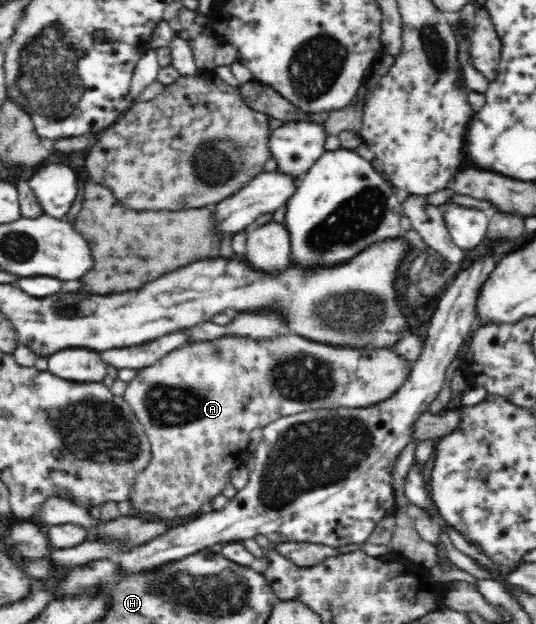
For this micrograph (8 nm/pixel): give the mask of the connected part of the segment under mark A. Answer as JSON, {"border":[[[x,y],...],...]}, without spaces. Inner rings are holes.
{"border":[[[298,335],[276,336],[275,339],[253,340],[245,336],[223,336],[216,340],[195,342],[190,341],[187,345],[175,349],[164,355],[157,363],[150,367],[141,369],[133,381],[128,381],[124,398],[130,408],[135,412],[137,419],[144,425],[145,434],[150,441],[151,458],[150,464],[144,470],[138,471],[134,475],[135,481],[131,484],[133,488],[132,507],[153,515],[153,519],[183,519],[189,517],[191,513],[197,513],[203,503],[207,503],[211,497],[219,495],[223,487],[229,483],[229,471],[235,469],[244,459],[246,448],[249,443],[249,433],[257,427],[265,427],[272,421],[288,415],[295,415],[309,410],[335,409],[335,408],[366,408],[377,405],[385,401],[386,398],[393,397],[398,389],[401,389],[403,382],[410,377],[410,371],[413,370],[413,362],[407,362],[404,357],[395,353],[392,349],[353,349],[348,346],[332,346],[316,341],[307,341],[305,337]]]}

